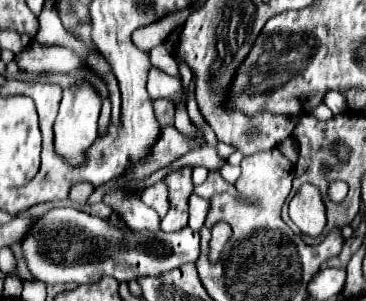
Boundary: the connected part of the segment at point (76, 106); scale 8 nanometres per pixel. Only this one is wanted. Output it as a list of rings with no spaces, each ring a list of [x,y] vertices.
[[[77,82],[75,86],[63,90],[63,100],[61,100],[61,108],[59,108],[59,116],[55,120],[53,132],[55,132],[55,152],[67,164],[71,166],[85,164],[85,152],[91,148],[91,144],[97,138],[99,110],[101,110],[101,98],[91,88],[89,82]]]

